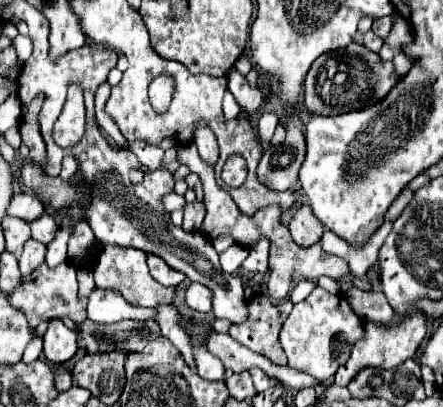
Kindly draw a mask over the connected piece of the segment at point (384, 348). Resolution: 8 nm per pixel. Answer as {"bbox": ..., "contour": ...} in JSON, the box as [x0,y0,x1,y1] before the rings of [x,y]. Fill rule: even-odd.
{"bbox":[333,314,425,386],"contour":[[[409,314],[403,322],[399,324],[389,324],[389,326],[375,326],[375,324],[367,324],[367,334],[363,340],[359,340],[353,350],[351,350],[351,358],[345,366],[341,366],[337,370],[337,376],[333,380],[333,384],[337,386],[347,386],[355,376],[357,370],[365,368],[365,366],[377,366],[377,368],[397,368],[399,364],[403,364],[407,358],[413,358],[413,354],[417,352],[419,344],[425,338],[425,318],[421,314]]]}

